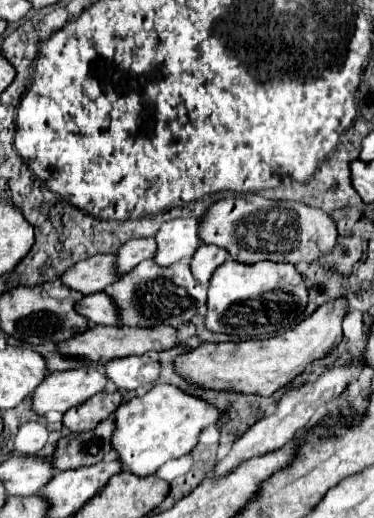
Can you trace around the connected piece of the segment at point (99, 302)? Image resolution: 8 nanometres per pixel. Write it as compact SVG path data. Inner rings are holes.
M106 292L84 296L76 304L76 310L94 324L118 324L118 312L114 300Z

